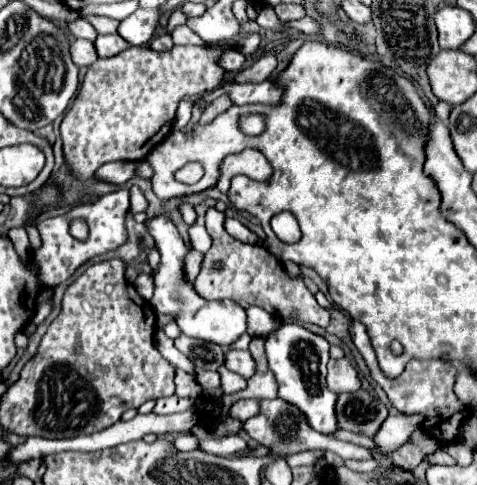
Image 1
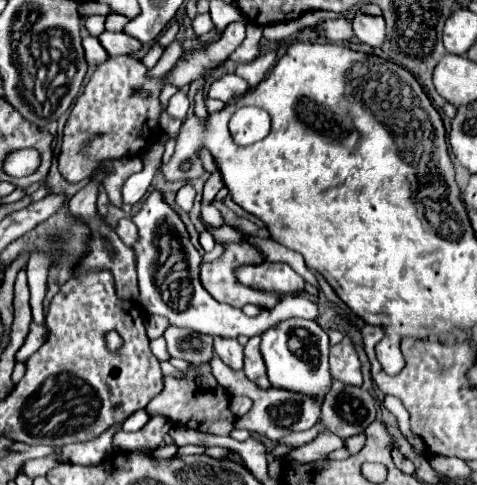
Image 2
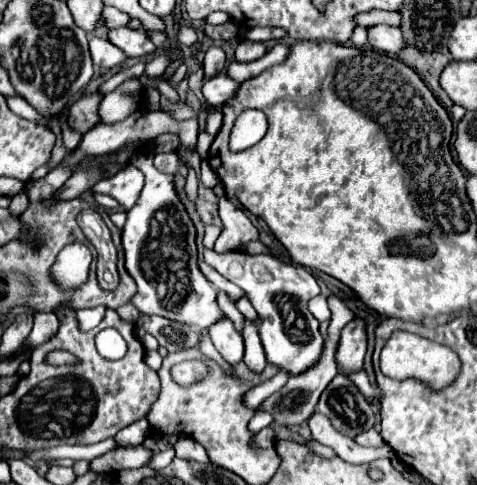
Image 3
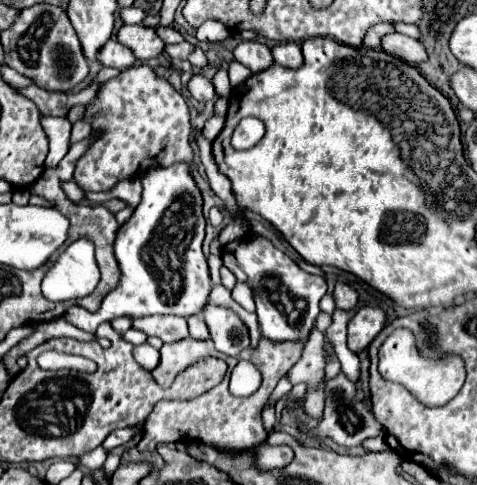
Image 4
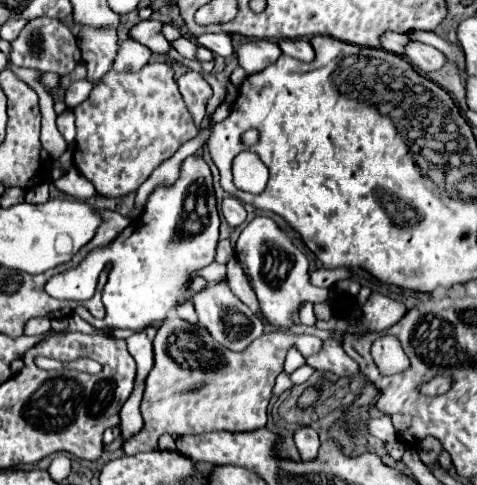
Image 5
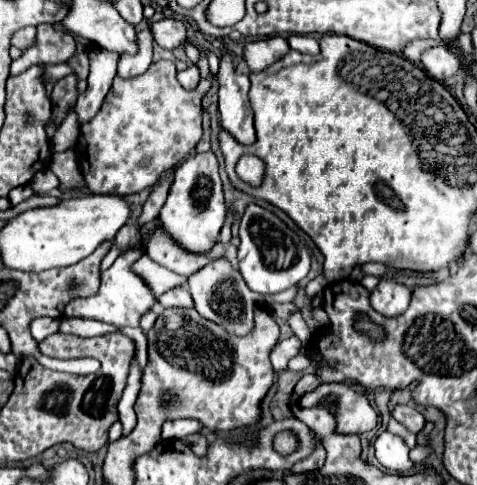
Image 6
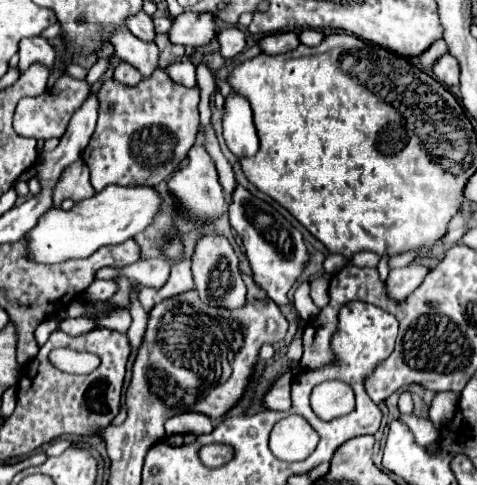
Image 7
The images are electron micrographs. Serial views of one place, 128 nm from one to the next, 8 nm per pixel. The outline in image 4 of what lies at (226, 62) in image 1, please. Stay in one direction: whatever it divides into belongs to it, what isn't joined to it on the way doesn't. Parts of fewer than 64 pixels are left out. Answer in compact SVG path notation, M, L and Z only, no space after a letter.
M248 40L248 42L240 42L234 50L234 56L238 62L242 62L244 66L248 66L252 70L252 74L266 70L268 66L274 64L272 58L272 50L258 42L258 40Z

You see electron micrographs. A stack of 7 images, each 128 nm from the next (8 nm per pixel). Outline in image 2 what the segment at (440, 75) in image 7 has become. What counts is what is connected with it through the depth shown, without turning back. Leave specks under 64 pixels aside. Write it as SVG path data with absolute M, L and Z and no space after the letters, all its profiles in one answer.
M356 16L352 20L354 32L360 38L360 42L372 46L372 48L380 48L384 38L386 38L386 22L382 16Z

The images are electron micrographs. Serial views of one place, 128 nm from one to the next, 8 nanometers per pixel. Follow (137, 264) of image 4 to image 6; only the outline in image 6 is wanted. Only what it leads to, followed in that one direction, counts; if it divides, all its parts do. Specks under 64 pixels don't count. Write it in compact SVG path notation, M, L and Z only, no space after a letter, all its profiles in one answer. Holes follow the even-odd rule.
M212 150L186 158L176 168L176 180L172 180L170 194L160 210L160 220L172 238L190 252L206 252L218 240L220 228L226 218L224 192L218 174L218 160ZM144 246L134 248L132 252L126 252L126 254L118 256L116 262L106 272L102 272L100 292L96 296L90 296L90 298L76 298L76 300L72 300L66 306L64 314L68 318L92 318L92 320L100 320L100 322L106 322L106 324L114 324L116 328L122 328L122 326L138 326L140 316L158 304L156 302L156 296L146 286L146 282L130 270L132 264L142 254L144 254Z

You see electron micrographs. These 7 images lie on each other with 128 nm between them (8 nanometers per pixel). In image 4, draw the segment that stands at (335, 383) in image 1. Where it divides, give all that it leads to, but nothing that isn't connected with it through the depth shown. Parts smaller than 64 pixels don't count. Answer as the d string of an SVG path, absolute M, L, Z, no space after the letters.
M364 306L348 322L348 348L352 352L362 352L374 336L384 328L386 312L380 306Z

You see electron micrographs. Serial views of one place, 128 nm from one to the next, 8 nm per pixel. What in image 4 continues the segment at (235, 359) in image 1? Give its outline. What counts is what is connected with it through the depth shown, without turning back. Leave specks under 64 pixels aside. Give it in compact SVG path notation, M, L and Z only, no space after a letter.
M206 304L202 314L208 324L210 338L216 344L216 350L228 356L238 356L244 348L250 346L248 328L234 310L224 308L224 306Z

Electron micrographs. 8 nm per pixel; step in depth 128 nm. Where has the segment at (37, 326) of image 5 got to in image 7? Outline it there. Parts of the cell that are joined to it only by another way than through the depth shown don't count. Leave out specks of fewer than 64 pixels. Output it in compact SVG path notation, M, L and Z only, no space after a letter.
M48 318L48 320L43 321L35 331L36 342L42 346L44 342L47 342L50 334L59 328L60 319L59 318Z

